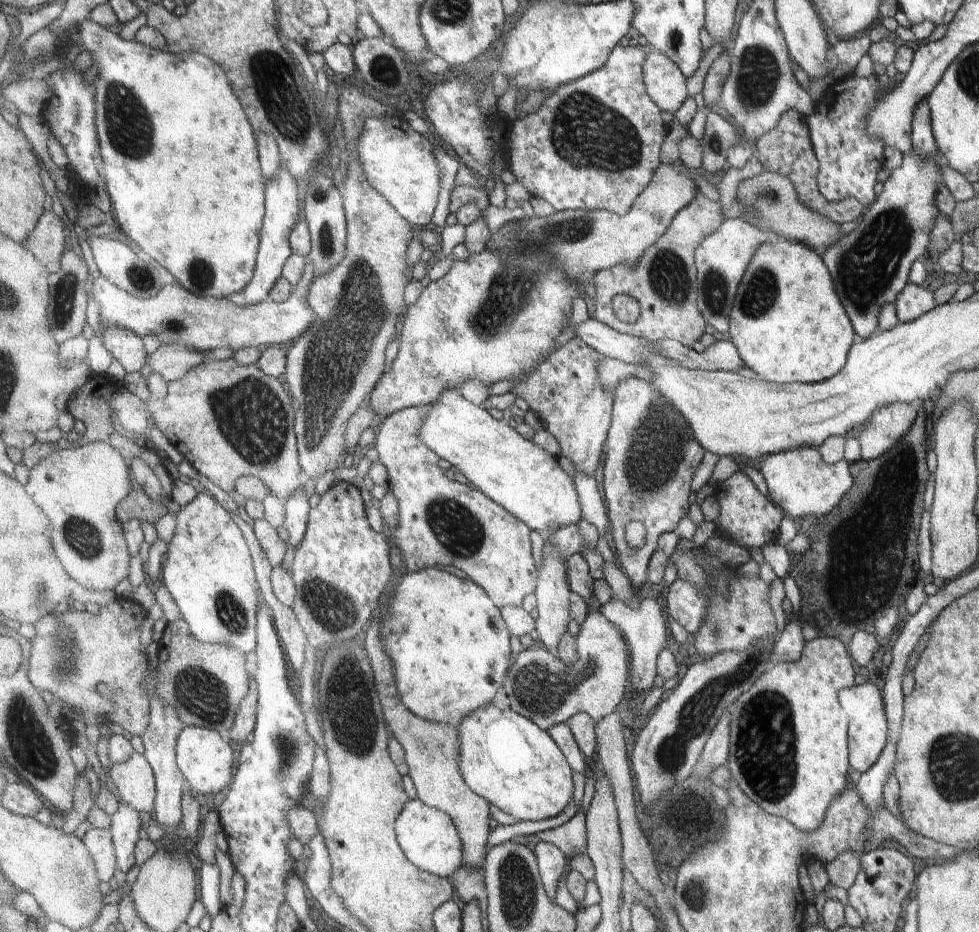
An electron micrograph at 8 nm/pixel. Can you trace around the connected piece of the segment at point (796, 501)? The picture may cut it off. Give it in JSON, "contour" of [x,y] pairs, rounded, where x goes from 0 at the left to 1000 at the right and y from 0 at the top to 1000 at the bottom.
{"contour":[[[824,480],[783,488],[775,500],[784,535],[797,545],[800,555],[816,559],[820,554],[839,554],[850,547],[869,521],[870,511],[863,492],[846,499],[840,495],[835,482]]]}

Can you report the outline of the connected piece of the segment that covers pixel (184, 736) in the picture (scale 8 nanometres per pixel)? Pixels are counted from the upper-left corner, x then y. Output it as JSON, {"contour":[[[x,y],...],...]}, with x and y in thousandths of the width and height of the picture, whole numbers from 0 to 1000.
{"contour":[[[189,779],[182,794],[182,821],[190,833],[196,848],[217,857],[220,852],[236,845],[239,836],[238,822],[240,822],[240,805],[234,800],[231,791],[222,784]]]}

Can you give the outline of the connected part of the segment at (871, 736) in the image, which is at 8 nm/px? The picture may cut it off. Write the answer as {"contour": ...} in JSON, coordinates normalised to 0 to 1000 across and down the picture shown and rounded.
{"contour":[[[882,733],[856,740],[854,748],[866,770],[866,822],[875,826],[877,830],[883,829],[897,814],[905,797],[906,778],[900,745],[892,733]]]}

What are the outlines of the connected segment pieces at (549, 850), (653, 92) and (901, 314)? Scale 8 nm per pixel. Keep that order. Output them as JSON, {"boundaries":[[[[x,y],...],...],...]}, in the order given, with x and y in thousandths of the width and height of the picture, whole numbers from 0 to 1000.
{"boundaries":[[[[552,901],[545,908],[544,916],[549,918],[549,929],[552,931],[555,953],[559,955],[561,964],[567,967],[570,946],[578,938],[581,921],[572,910],[556,901]]],[[[673,53],[660,60],[658,86],[661,99],[677,119],[688,123],[702,107],[702,83],[697,73]]],[[[931,302],[916,314],[912,324],[915,342],[918,347],[927,347],[955,330],[952,313]]]]}

